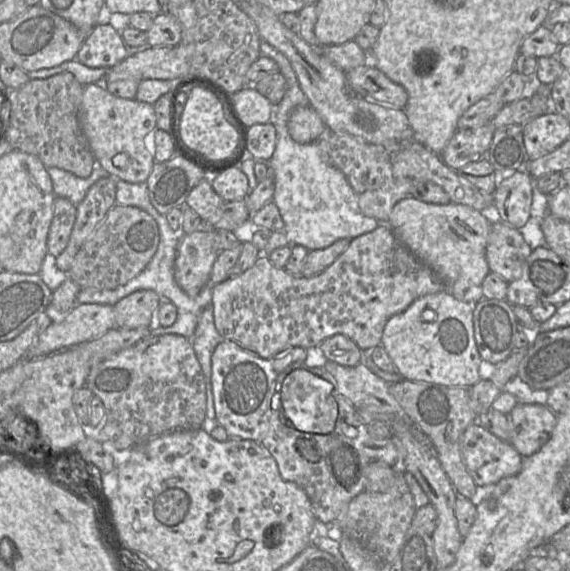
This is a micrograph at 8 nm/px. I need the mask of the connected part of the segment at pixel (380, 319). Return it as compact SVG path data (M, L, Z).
M380 224L375 230L354 238L348 248L323 272L313 277L303 275L293 275L284 268L278 268L272 264L268 255L261 254L256 263L244 273L229 277L226 281L213 286L212 307L213 318L218 333L224 340L232 341L244 348L254 352L263 359L270 359L283 350L290 350L294 347L308 349L320 345L325 339L336 334L342 334L351 339L363 351L368 352L381 344L383 330L387 321L395 314L405 311L418 298L446 290L444 283L438 275L425 263L414 256L406 246L404 246L391 227L387 224Z

